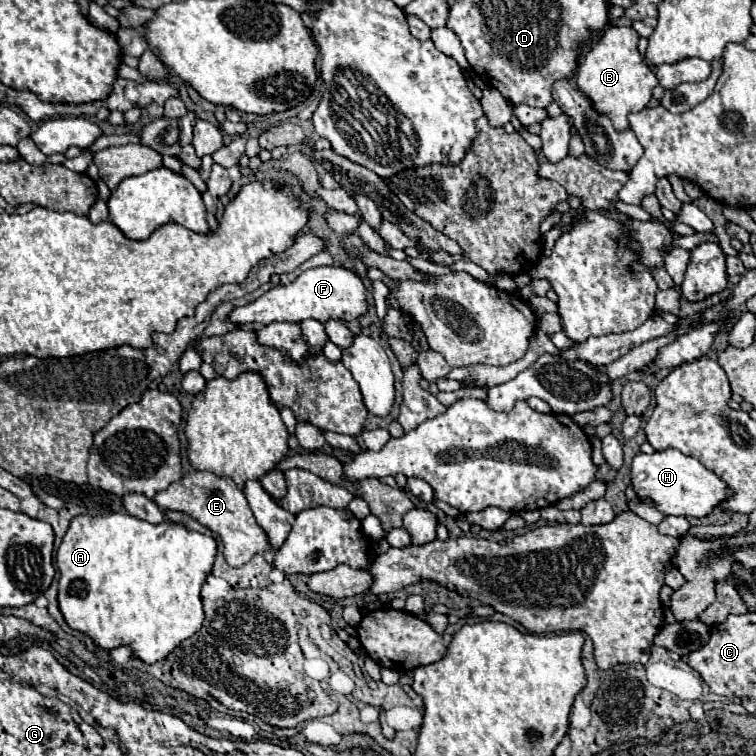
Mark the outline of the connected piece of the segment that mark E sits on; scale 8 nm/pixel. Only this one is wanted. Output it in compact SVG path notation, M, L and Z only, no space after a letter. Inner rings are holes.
M190 471L168 489L154 493L152 501L164 511L182 511L208 527L212 533L220 535L224 543L224 559L230 567L242 567L250 561L250 557L254 557L254 553L270 549L270 545L266 545L266 533L262 533L254 521L244 493L228 477L216 477L208 471Z

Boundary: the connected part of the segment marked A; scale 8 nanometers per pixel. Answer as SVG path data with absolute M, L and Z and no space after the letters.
M128 513L110 515L78 515L56 551L56 565L60 571L58 581L58 609L74 631L88 635L100 649L130 647L132 657L144 663L156 663L176 649L180 641L192 637L204 621L200 589L212 569L216 557L216 541L208 535L188 531L180 523L164 521L152 525Z

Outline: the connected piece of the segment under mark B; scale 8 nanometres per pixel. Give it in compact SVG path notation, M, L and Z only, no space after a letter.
M610 25L582 59L574 79L576 89L586 95L592 109L600 115L608 115L616 131L628 129L628 113L642 111L652 97L652 89L658 85L658 79L642 61L636 43L638 33L632 27Z

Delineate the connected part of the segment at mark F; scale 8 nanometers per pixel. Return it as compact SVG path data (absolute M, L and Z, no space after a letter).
M316 267L300 273L292 283L288 285L276 285L264 295L260 295L256 301L232 309L228 315L228 321L234 325L268 325L272 321L306 321L306 319L338 319L338 321L354 321L360 315L366 313L366 287L360 281L358 275L344 267Z

